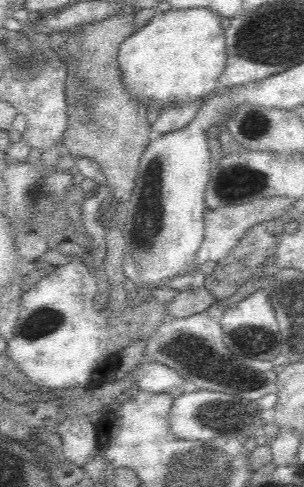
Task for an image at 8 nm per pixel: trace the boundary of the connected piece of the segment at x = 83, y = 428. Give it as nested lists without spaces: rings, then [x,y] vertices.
[[[72,412],[66,420],[62,420],[58,434],[62,438],[62,446],[58,450],[60,456],[84,468],[98,448],[98,428],[88,422],[86,414]]]

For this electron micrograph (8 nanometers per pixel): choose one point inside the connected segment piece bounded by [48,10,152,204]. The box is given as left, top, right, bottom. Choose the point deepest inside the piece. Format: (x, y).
(106, 123)

